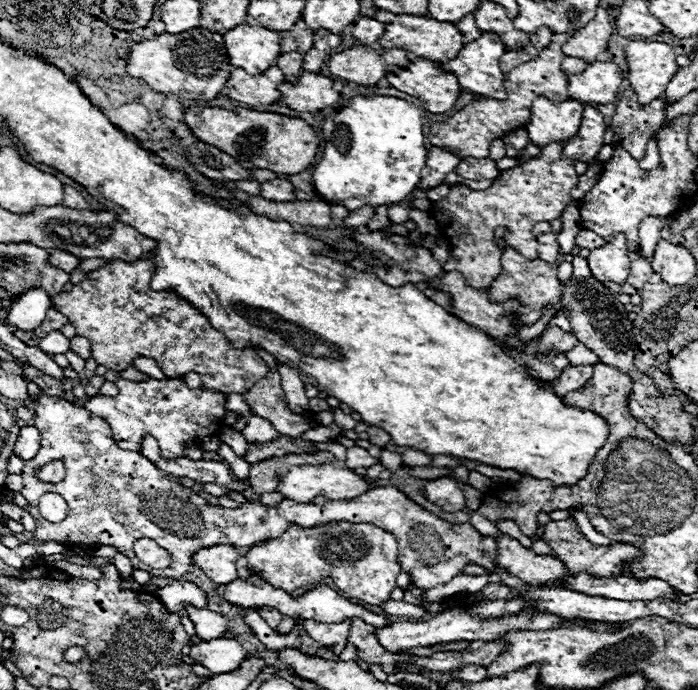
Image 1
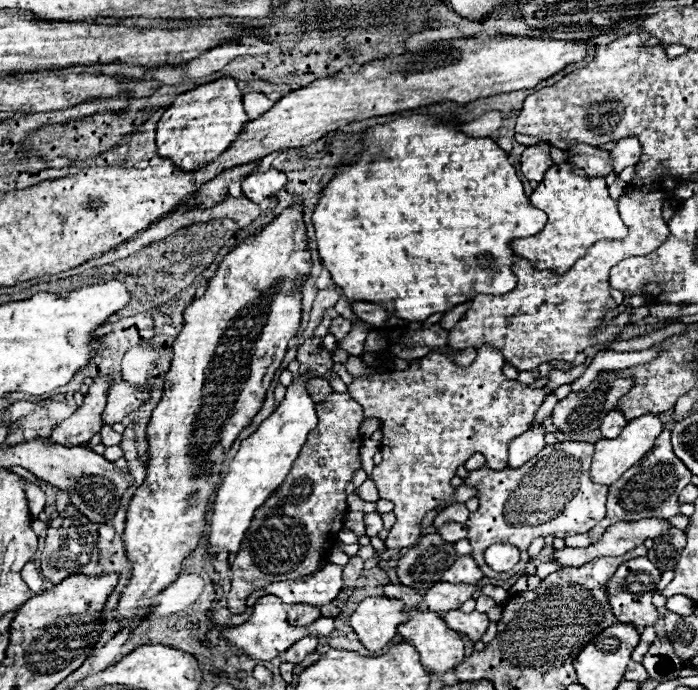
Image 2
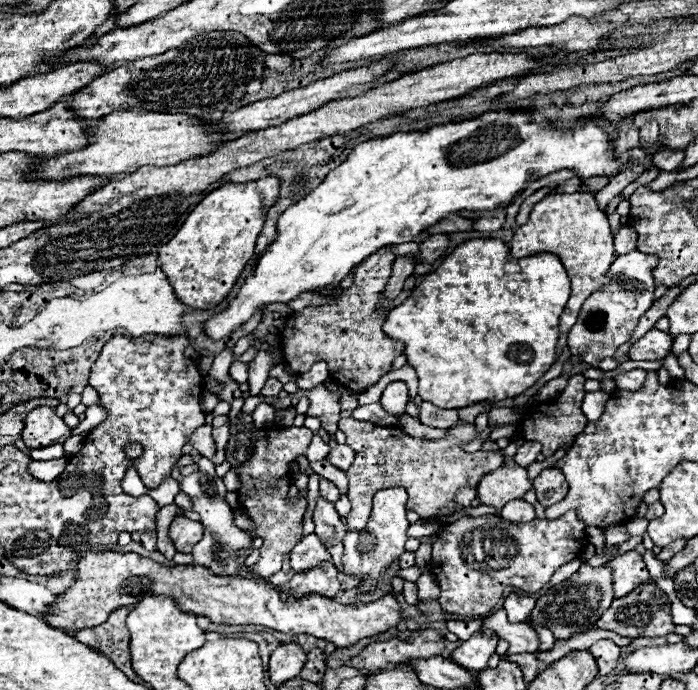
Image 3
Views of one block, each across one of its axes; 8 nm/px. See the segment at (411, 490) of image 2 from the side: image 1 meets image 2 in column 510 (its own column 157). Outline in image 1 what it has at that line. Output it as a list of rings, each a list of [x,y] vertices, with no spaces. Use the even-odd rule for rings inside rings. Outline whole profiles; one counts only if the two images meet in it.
[[[182,378],[166,380],[146,380],[130,382],[118,380],[118,396],[92,396],[84,402],[86,410],[104,418],[114,434],[116,444],[126,450],[138,450],[142,434],[150,434],[158,440],[162,454],[166,458],[176,458],[184,454],[182,444],[186,440],[202,440],[204,436],[218,436],[222,432],[222,416],[226,412],[226,396],[212,390],[192,390]]]

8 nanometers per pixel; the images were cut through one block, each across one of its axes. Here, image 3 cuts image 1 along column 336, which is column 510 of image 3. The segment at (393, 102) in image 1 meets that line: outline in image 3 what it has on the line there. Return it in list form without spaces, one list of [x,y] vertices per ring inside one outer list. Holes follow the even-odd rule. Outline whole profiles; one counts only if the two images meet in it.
[[[490,108],[472,120],[432,126],[422,132],[396,132],[386,138],[366,140],[358,144],[340,166],[328,172],[328,176],[316,190],[312,190],[306,198],[282,212],[282,216],[278,218],[278,238],[258,258],[254,274],[246,278],[240,294],[230,302],[230,306],[214,318],[206,320],[206,334],[214,340],[220,340],[228,336],[228,332],[244,324],[244,320],[248,320],[254,310],[262,310],[270,302],[288,304],[302,292],[336,286],[352,272],[356,264],[366,260],[372,252],[384,246],[410,242],[422,230],[438,224],[438,220],[446,214],[454,214],[460,210],[506,208],[514,202],[514,198],[520,196],[522,190],[528,188],[528,184],[560,170],[572,170],[582,180],[594,176],[614,178],[626,168],[634,166],[646,166],[644,170],[650,170],[654,168],[654,154],[666,150],[662,140],[656,140],[650,150],[638,146],[628,150],[626,154],[610,156],[608,150],[612,146],[614,144],[598,126],[596,118],[582,118],[570,130],[556,130],[542,114],[498,108]]]

